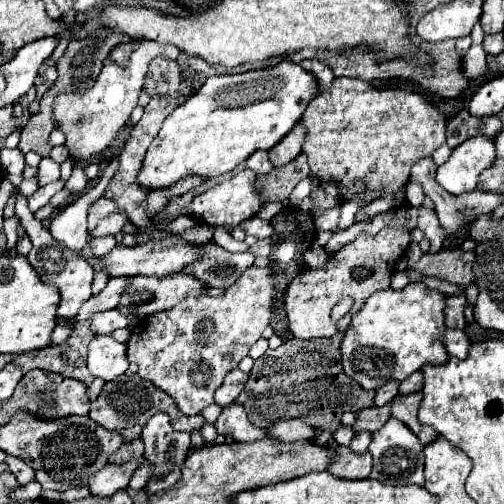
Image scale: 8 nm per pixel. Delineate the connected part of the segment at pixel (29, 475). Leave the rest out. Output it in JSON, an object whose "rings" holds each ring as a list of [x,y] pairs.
{"rings":[[[8,457],[6,463],[8,463],[10,471],[14,473],[14,477],[16,477],[16,481],[18,481],[20,485],[24,485],[24,483],[28,483],[28,481],[34,479],[34,471],[32,471],[32,467],[28,467],[28,463],[24,463],[22,459]]]}

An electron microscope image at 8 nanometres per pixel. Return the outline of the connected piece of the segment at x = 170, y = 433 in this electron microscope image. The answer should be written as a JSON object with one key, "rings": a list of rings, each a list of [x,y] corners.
{"rings":[[[158,413],[146,423],[142,441],[144,459],[154,465],[154,473],[148,479],[144,491],[158,493],[172,487],[180,479],[180,467],[184,465],[190,451],[188,433],[174,431],[168,415]]]}

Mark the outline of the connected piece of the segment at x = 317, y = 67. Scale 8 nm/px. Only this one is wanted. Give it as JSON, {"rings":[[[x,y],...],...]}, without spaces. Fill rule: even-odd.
{"rings":[[[304,59],[300,65],[302,65],[304,69],[308,69],[310,73],[316,75],[320,91],[328,89],[328,85],[334,81],[334,73],[332,73],[332,69],[330,69],[324,61],[318,61],[318,59]]]}

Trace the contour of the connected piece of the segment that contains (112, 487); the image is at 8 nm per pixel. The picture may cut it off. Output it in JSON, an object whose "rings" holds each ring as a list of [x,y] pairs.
{"rings":[[[130,461],[126,465],[106,465],[100,471],[92,473],[92,477],[88,479],[90,495],[92,497],[110,497],[116,491],[126,489],[136,465],[138,465],[138,461]]]}

